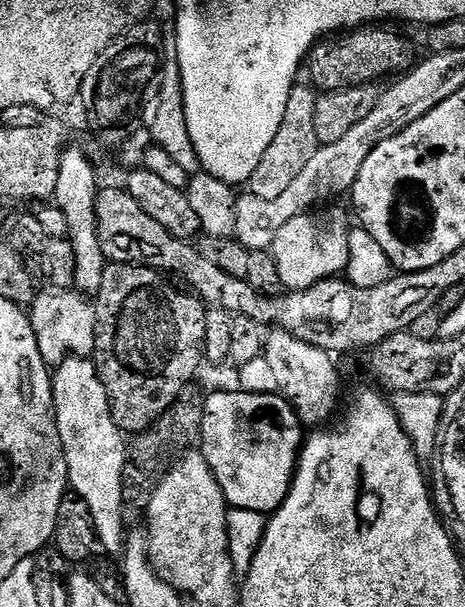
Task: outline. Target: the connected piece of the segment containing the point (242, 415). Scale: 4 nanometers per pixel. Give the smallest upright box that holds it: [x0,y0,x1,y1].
[199,391,302,514]

